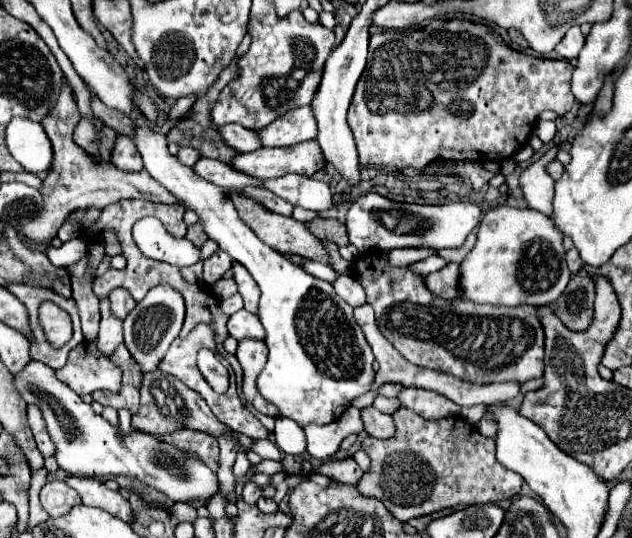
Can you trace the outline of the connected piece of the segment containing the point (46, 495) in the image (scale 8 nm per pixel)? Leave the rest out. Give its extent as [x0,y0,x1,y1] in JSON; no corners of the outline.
[40,479,80,517]

